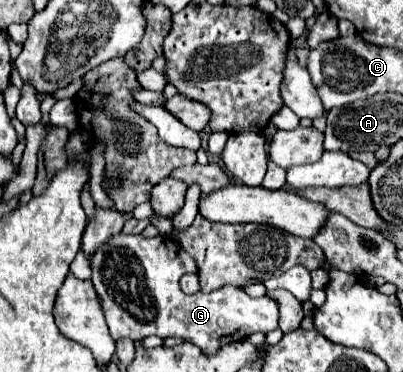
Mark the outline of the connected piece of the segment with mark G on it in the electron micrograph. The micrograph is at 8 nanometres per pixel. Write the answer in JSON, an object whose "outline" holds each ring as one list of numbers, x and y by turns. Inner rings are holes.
{"outline":[[117,233,109,237,95,253,91,255,91,271,93,271,93,285,97,295,101,297,101,307,105,311,105,321,109,327,109,335,117,341,121,337,129,337,131,341,143,341,149,335,157,337,183,337,185,341,191,341,199,345,205,353,215,353,215,349,221,349,227,343,247,339,251,333,269,333,279,327,279,305,271,301,269,297,249,297,243,289,233,285,223,285,213,293,199,293,199,295,185,295,179,289,179,279,185,273,197,273,195,261,179,249,175,241,169,237,153,237,147,239,143,235,125,235]]}

